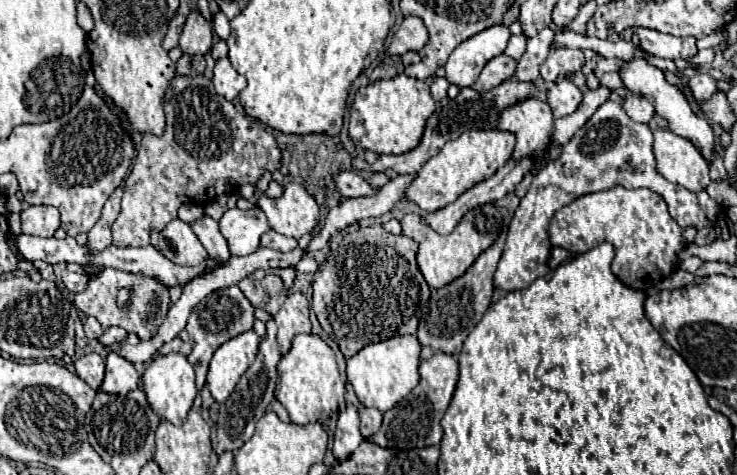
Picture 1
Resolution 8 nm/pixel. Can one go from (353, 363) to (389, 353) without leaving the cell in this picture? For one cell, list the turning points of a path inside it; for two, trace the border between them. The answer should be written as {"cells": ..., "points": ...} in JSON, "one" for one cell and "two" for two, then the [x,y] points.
{"cells":"one","points":[[362,368]]}

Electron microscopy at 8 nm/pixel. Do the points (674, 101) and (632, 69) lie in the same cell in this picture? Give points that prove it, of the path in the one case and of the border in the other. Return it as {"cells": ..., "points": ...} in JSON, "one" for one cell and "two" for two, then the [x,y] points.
{"cells":"one","points":[[647,77]]}

